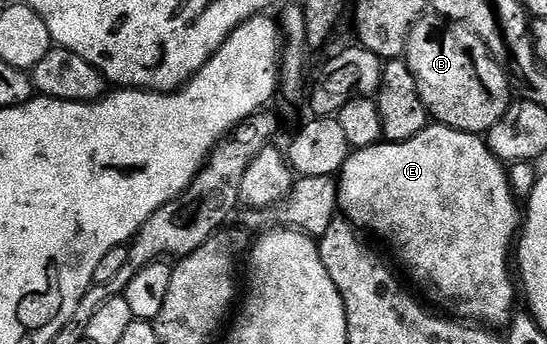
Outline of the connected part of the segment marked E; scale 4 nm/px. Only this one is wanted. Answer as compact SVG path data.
M430 124L418 136L414 136L405 142L379 141L375 146L353 150L348 155L346 164L340 169L338 175L339 183L339 213L347 221L356 227L357 231L369 230L376 238L381 238L390 249L396 253L398 261L404 265L404 270L433 298L444 306L449 306L451 313L461 320L471 320L477 324L487 324L492 328L500 328L509 321L513 313L512 301L518 298L518 286L514 281L514 274L508 271L508 253L513 253L514 243L518 238L518 231L522 226L522 206L518 201L518 195L512 189L509 171L505 163L494 157L490 152L487 141L481 135L467 134L461 130L455 130L449 126Z

